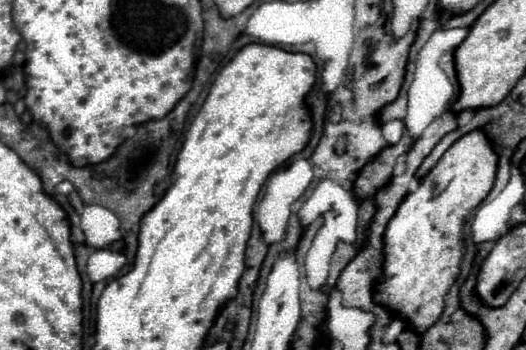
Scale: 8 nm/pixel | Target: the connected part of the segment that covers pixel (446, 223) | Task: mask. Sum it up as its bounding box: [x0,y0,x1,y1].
[381,130,499,332]

